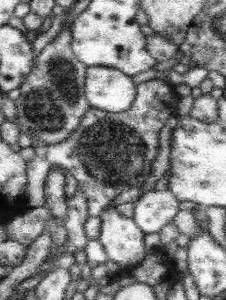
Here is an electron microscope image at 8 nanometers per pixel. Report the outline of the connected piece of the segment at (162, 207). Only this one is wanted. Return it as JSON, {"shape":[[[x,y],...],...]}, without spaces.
{"shape":[[[150,190],[134,203],[135,223],[144,234],[157,233],[163,226],[173,222],[179,211],[180,201],[171,190]]]}

